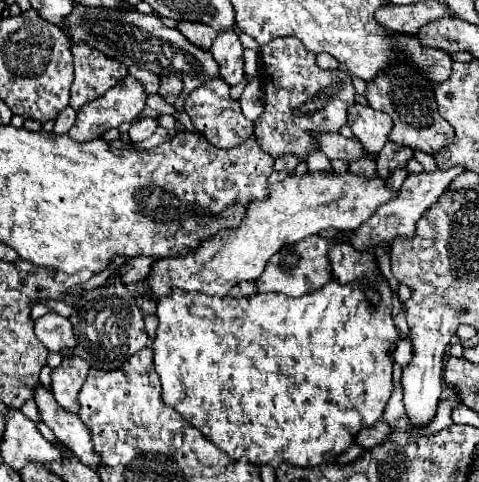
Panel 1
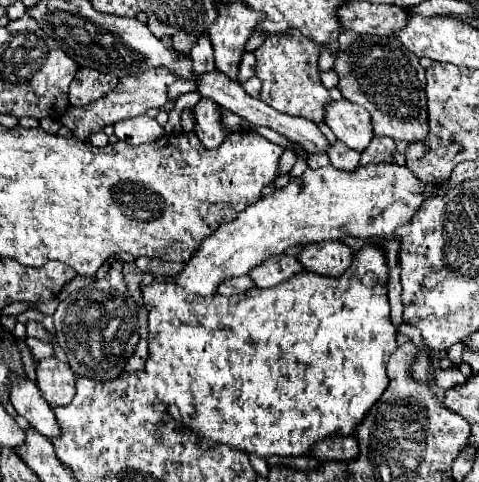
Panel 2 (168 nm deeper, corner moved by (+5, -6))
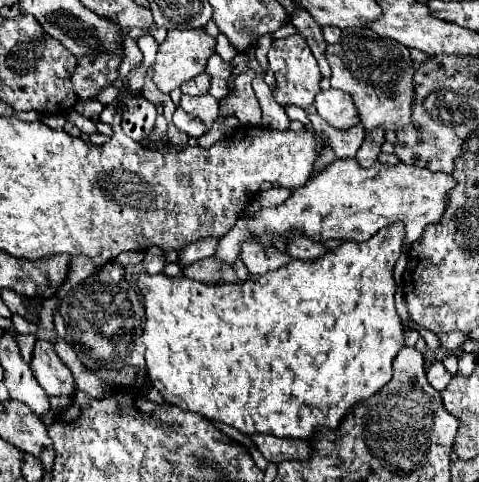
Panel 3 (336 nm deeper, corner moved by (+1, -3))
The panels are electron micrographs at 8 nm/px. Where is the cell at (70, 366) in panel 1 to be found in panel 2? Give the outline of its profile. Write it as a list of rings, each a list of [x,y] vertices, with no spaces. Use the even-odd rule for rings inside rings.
[[[56,357],[38,361],[36,385],[52,409],[66,405],[70,403],[70,399],[74,399],[74,383],[76,377],[70,371],[68,363],[58,361]]]

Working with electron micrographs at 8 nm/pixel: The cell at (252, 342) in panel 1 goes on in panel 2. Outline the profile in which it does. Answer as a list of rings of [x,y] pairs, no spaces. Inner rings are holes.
[[[366,245],[364,249],[354,253],[352,267],[342,277],[324,277],[318,273],[302,271],[294,279],[288,279],[286,283],[280,283],[274,289],[250,289],[244,295],[236,297],[224,297],[224,295],[212,295],[210,299],[190,299],[184,289],[170,283],[152,283],[142,289],[144,305],[148,309],[148,361],[146,361],[146,373],[152,377],[158,399],[168,407],[170,415],[178,419],[184,427],[198,433],[198,437],[206,439],[208,443],[224,443],[234,449],[254,453],[262,459],[268,459],[272,455],[280,457],[304,457],[312,453],[312,445],[320,439],[326,439],[330,435],[352,435],[354,427],[362,423],[366,417],[366,411],[382,397],[382,393],[388,387],[388,375],[386,375],[386,363],[390,359],[390,353],[398,347],[396,345],[396,327],[390,323],[390,305],[388,305],[388,267],[386,259],[380,247]]]

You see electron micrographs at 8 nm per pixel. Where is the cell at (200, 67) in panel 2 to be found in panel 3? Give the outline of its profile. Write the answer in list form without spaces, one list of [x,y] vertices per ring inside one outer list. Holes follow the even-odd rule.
[[[202,74],[202,76],[196,76],[194,80],[186,82],[180,90],[188,96],[204,96],[204,94],[208,94],[208,88],[210,88],[210,76]]]

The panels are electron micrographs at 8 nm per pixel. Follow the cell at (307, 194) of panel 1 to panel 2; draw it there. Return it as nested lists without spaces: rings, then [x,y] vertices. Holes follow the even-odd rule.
[[[396,163],[366,165],[354,173],[338,171],[332,165],[316,171],[306,169],[300,177],[292,177],[283,189],[274,189],[268,197],[260,197],[236,213],[236,219],[222,223],[202,241],[186,267],[172,279],[192,297],[210,297],[222,281],[248,275],[248,271],[262,265],[268,257],[280,255],[292,245],[342,239],[346,235],[394,239],[396,227],[408,223],[422,201],[434,191],[434,185],[418,181],[408,167]]]

